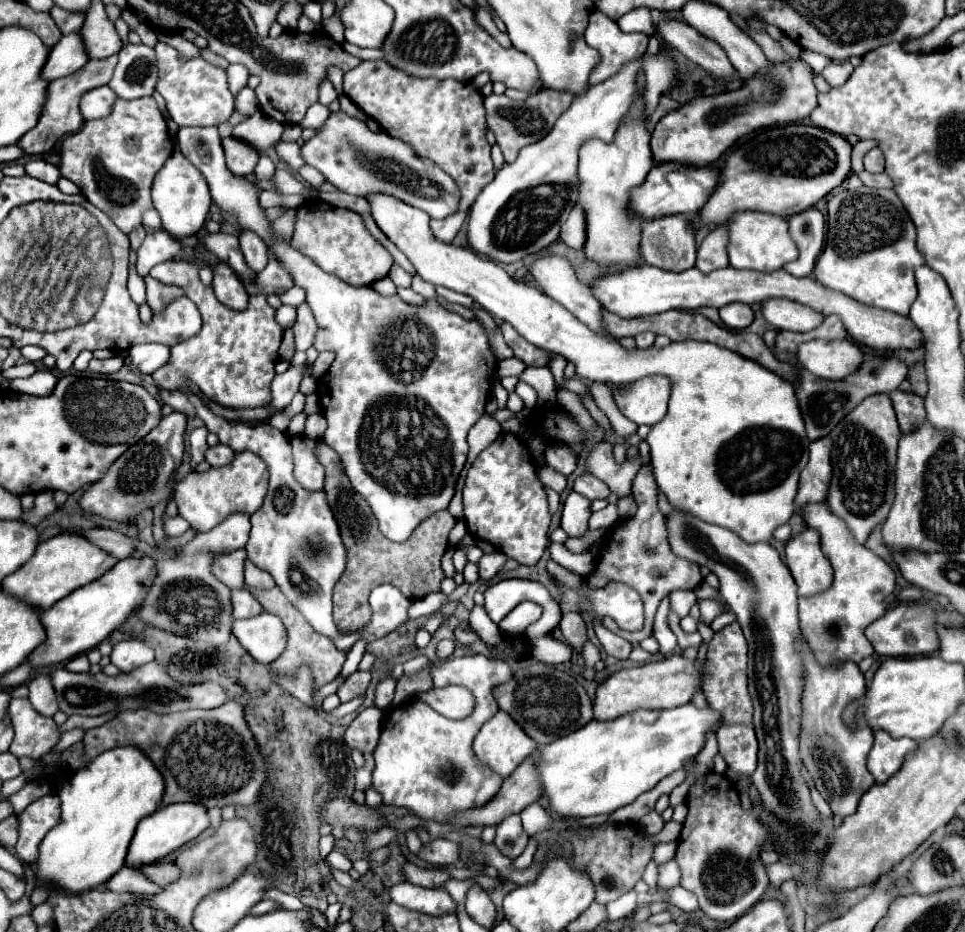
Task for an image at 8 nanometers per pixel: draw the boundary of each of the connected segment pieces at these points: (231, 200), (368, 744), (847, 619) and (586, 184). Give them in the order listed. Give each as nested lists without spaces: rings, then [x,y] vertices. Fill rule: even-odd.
[[[182,127],[177,132],[177,142],[186,159],[194,163],[206,177],[212,201],[222,211],[230,213],[242,229],[256,231],[264,239],[268,251],[290,273],[294,285],[306,291],[306,303],[312,309],[318,325],[314,347],[316,351],[332,351],[336,355],[330,369],[318,381],[320,405],[324,409],[324,417],[328,419],[328,429],[322,439],[340,455],[352,487],[368,501],[378,519],[382,535],[392,541],[406,541],[424,519],[448,507],[450,499],[454,497],[456,479],[466,463],[466,435],[470,427],[484,415],[484,405],[492,389],[492,377],[495,377],[498,360],[492,353],[482,323],[478,319],[468,321],[458,313],[446,311],[436,303],[436,299],[428,299],[424,305],[408,305],[398,295],[382,297],[372,287],[350,287],[340,277],[322,271],[312,259],[294,249],[290,241],[276,239],[272,223],[266,219],[266,211],[258,203],[258,185],[250,183],[246,177],[234,175],[226,167],[222,141],[216,127]],[[400,315],[404,333],[412,327],[410,323],[416,325],[416,367],[400,367],[400,381],[396,381],[376,347],[382,343],[382,337],[390,335]],[[420,339],[428,339],[428,345],[422,345]]]
[[[378,707],[364,709],[352,725],[346,729],[346,743],[350,749],[358,749],[362,755],[374,753],[382,733],[382,711]]]
[[[808,503],[806,507],[800,509],[802,519],[806,521],[806,525],[810,529],[816,529],[820,533],[820,543],[822,543],[822,553],[828,557],[828,561],[834,567],[834,583],[828,591],[820,593],[820,595],[812,595],[812,597],[800,597],[800,627],[804,637],[808,639],[810,649],[814,649],[814,657],[818,661],[818,665],[828,667],[834,665],[835,662],[853,661],[859,663],[864,657],[870,657],[872,645],[864,635],[864,629],[874,623],[878,617],[882,617],[886,613],[886,595],[890,595],[894,591],[894,583],[896,583],[896,575],[890,569],[890,565],[880,559],[878,555],[874,555],[870,549],[866,549],[864,545],[856,543],[854,535],[850,533],[850,529],[846,527],[846,523],[842,519],[838,519],[826,503]]]
[[[632,107],[628,121],[620,127],[616,139],[612,143],[598,143],[598,147],[582,147],[580,149],[580,197],[578,207],[584,209],[586,215],[586,243],[584,253],[586,259],[602,265],[604,269],[620,265],[620,267],[636,267],[642,265],[640,253],[640,233],[642,223],[640,217],[630,209],[630,191],[644,183],[648,171],[654,167],[652,149],[650,149],[650,133],[644,127],[644,119],[640,119],[640,107]]]

